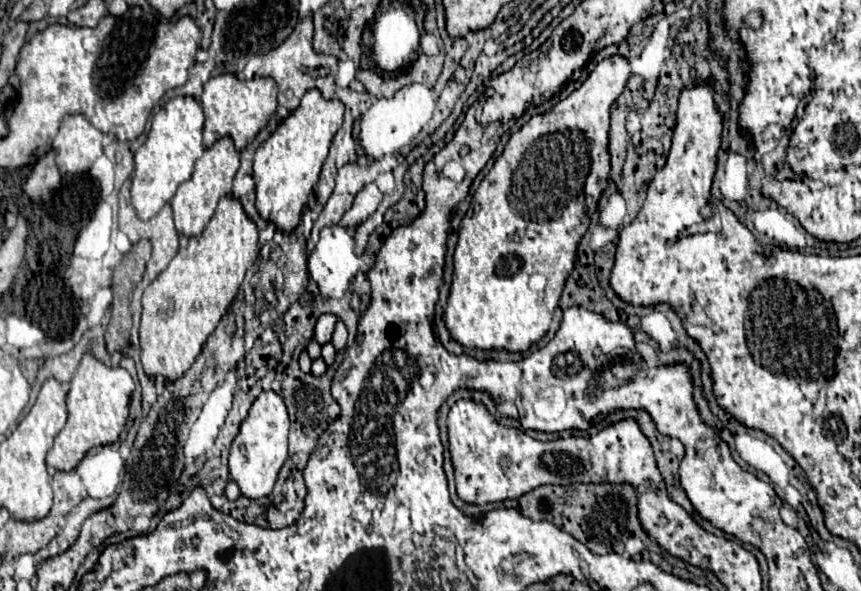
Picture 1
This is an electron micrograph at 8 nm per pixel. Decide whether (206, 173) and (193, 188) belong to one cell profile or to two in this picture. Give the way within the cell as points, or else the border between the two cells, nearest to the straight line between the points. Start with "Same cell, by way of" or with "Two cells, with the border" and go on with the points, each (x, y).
Same cell, by way of (198, 183), (194, 189)

